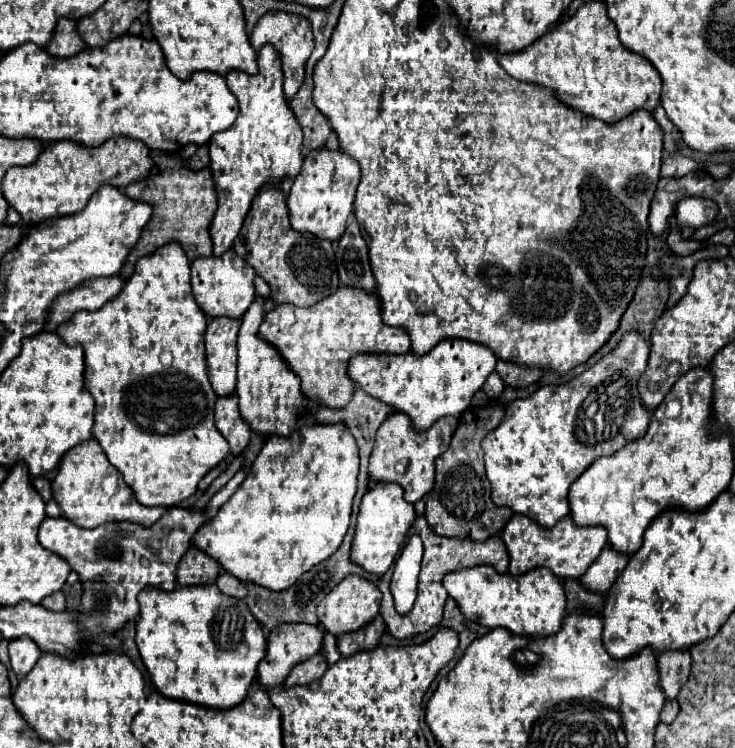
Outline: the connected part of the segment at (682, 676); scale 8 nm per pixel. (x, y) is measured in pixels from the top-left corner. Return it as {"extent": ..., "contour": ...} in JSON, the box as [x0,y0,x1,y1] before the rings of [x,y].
{"extent":[656,652,690,700],"contour":[[[662,652],[656,658],[660,688],[666,700],[674,700],[690,674],[690,652]]]}

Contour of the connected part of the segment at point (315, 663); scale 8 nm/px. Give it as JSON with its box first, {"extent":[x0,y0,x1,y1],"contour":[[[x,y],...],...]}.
{"extent":[284,654,328,688],"contour":[[[314,654],[306,662],[294,666],[294,670],[288,674],[284,686],[290,688],[290,686],[298,686],[298,684],[310,684],[310,682],[322,678],[326,668],[328,668],[328,662],[326,662],[324,654]]]}

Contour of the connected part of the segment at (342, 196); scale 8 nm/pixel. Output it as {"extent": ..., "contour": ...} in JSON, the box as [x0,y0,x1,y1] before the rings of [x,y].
{"extent":[288,150,360,240],"contour":[[[318,150],[304,160],[302,172],[294,180],[288,194],[290,224],[298,232],[310,232],[318,238],[338,240],[346,230],[346,218],[352,214],[356,186],[360,182],[360,166],[344,152]]]}

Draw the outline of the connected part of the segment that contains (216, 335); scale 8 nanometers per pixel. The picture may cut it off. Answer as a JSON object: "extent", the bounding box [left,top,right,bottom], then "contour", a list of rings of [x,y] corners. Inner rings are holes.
{"extent":[206,318,240,396],"contour":[[[212,318],[206,328],[206,366],[212,388],[218,396],[236,392],[236,338],[240,322]]]}

